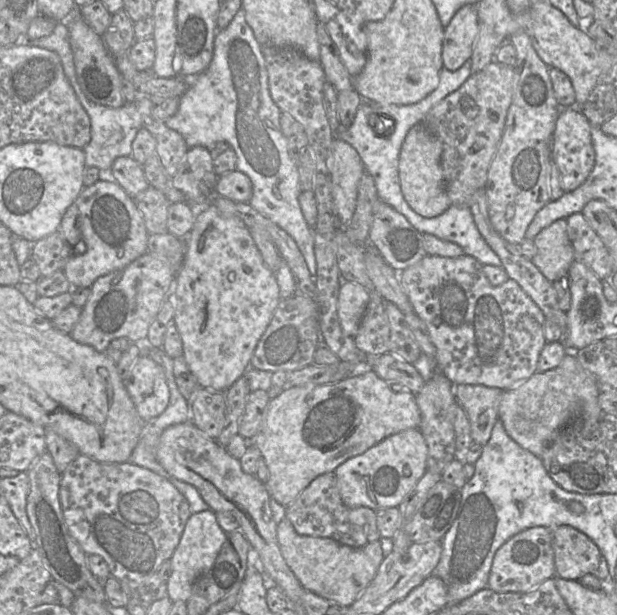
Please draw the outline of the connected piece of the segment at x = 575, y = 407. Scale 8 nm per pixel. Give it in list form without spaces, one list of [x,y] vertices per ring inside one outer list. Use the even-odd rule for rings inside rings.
[[[569,351],[556,368],[535,372],[527,381],[503,390],[498,418],[516,443],[542,457],[555,436],[582,413],[585,404],[596,404],[598,394],[594,375],[582,367],[574,351]]]

